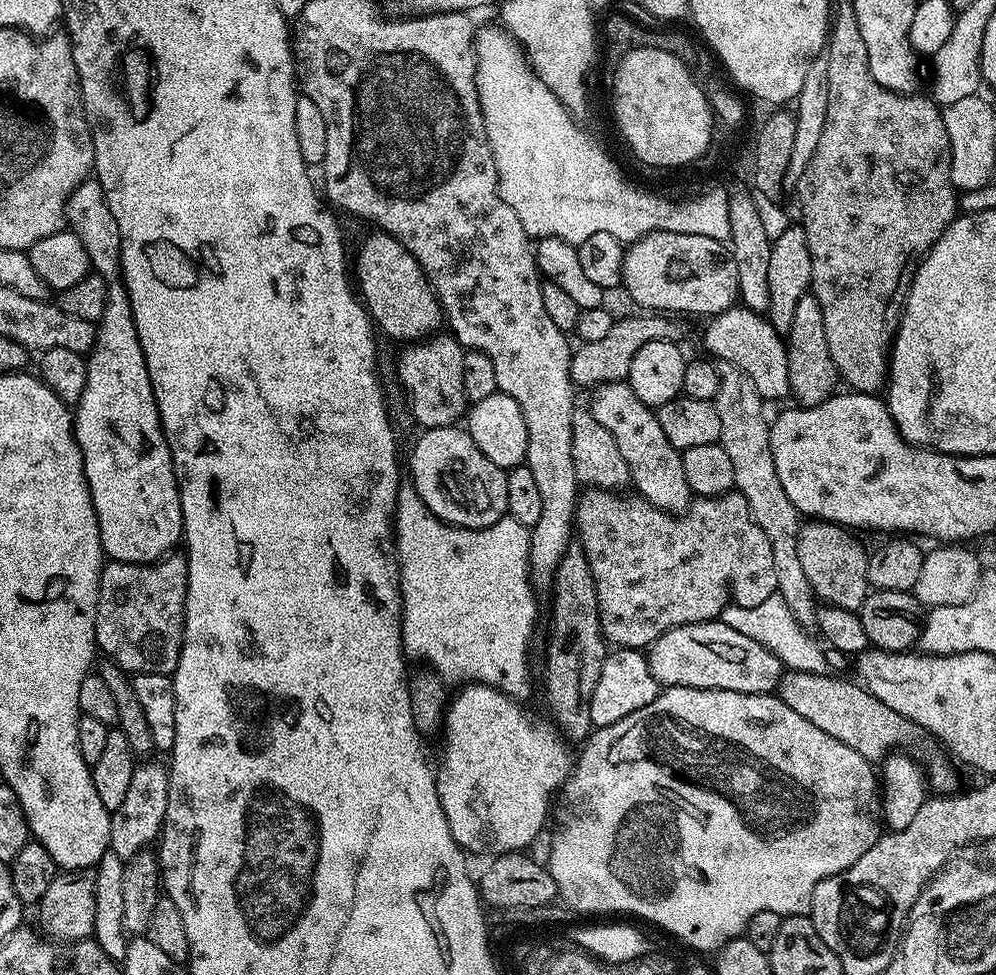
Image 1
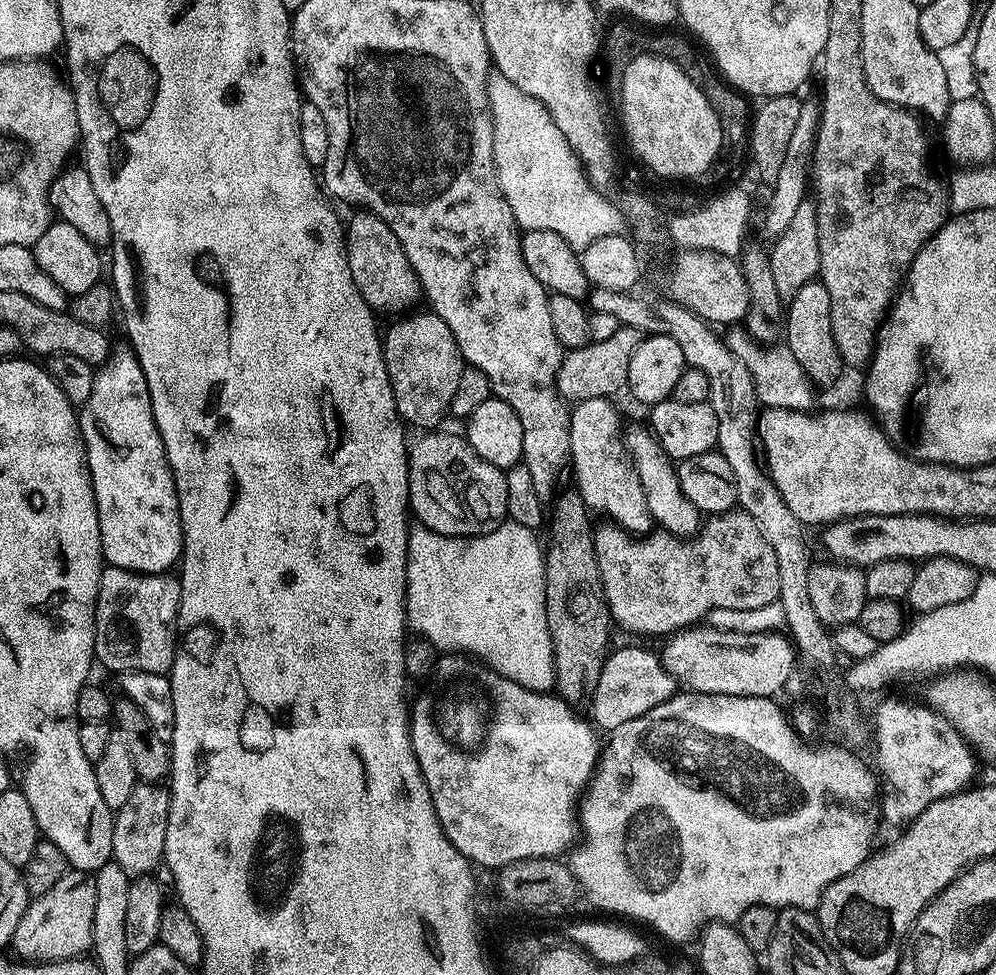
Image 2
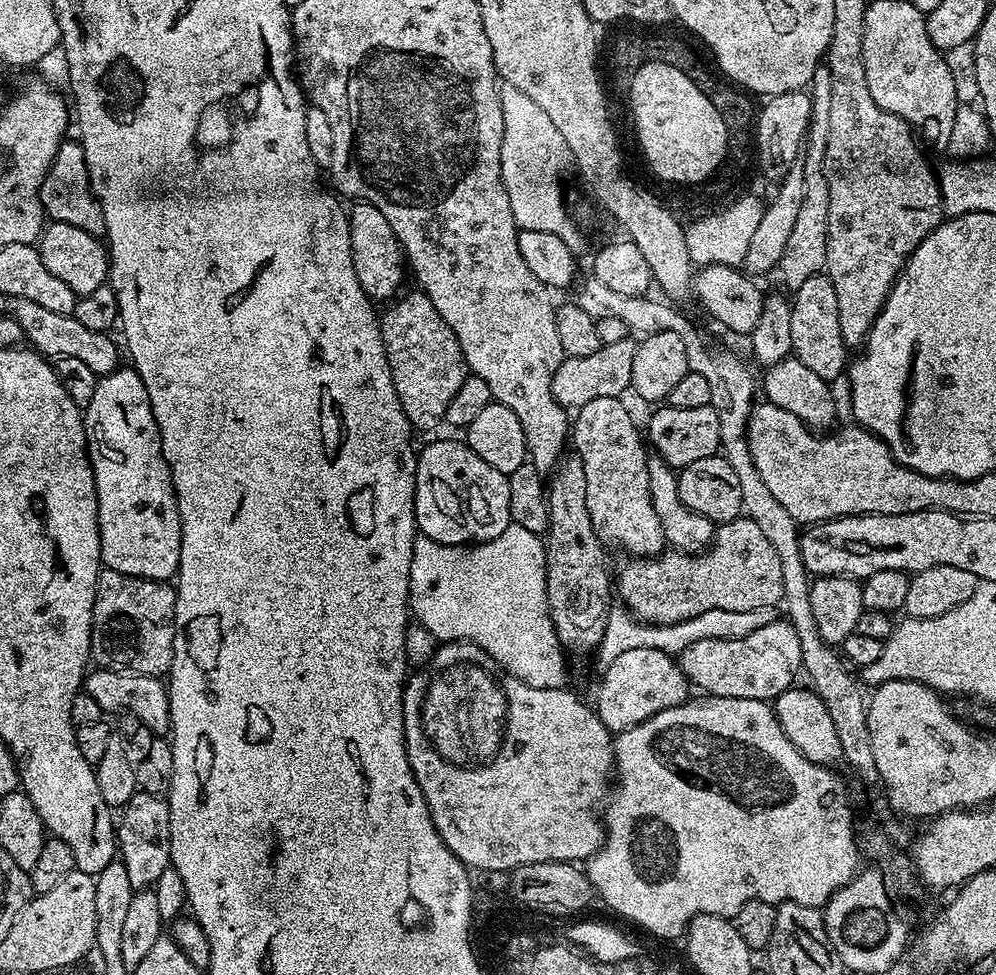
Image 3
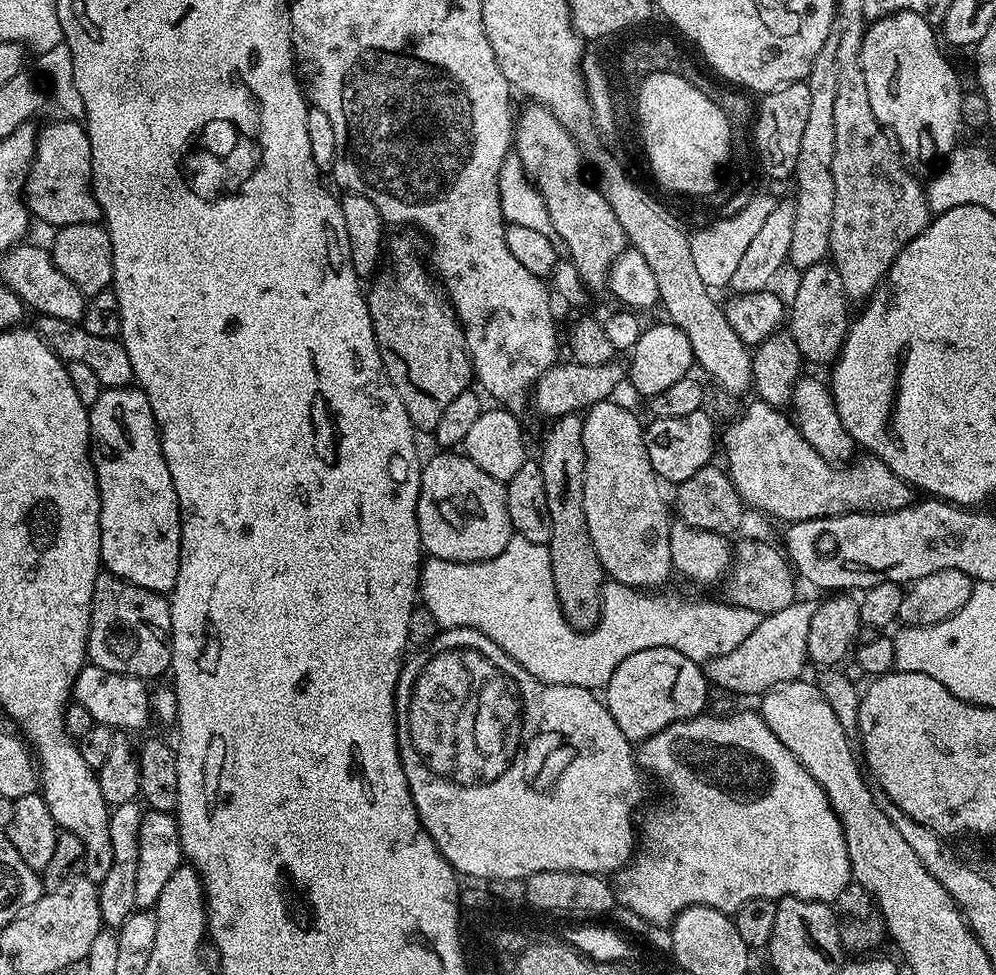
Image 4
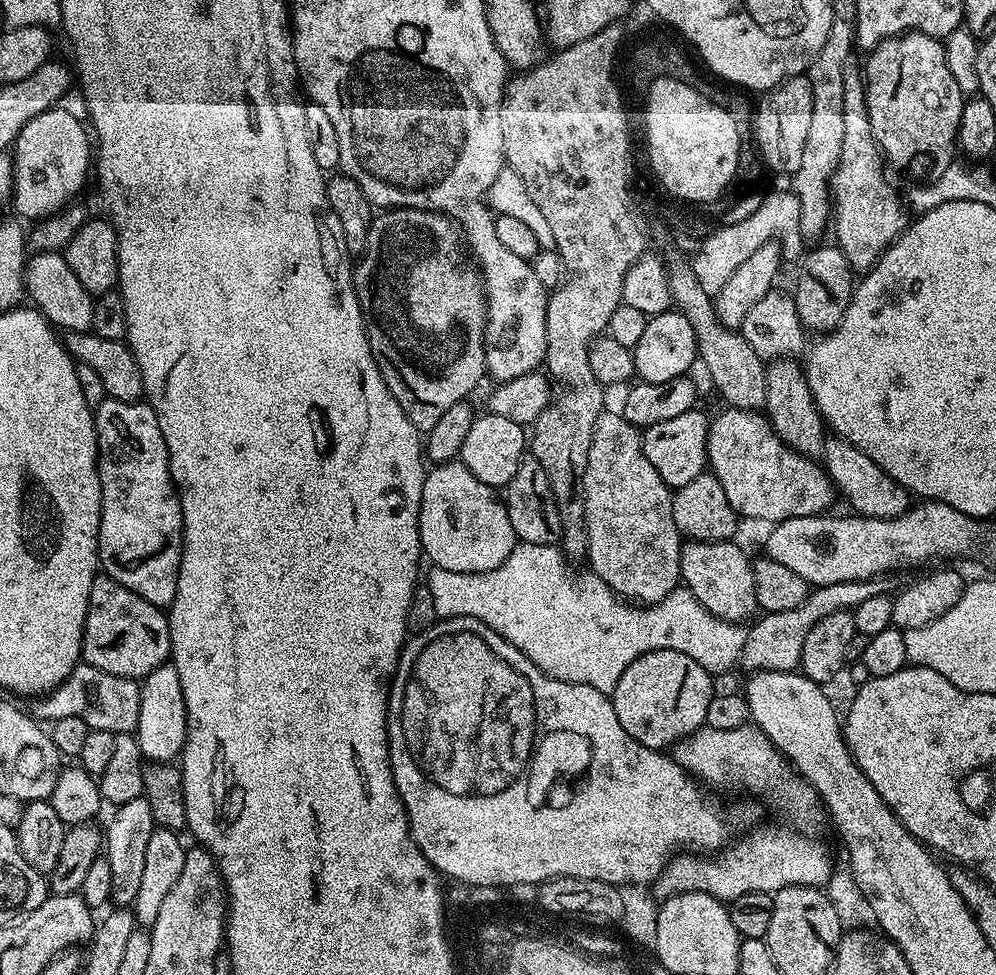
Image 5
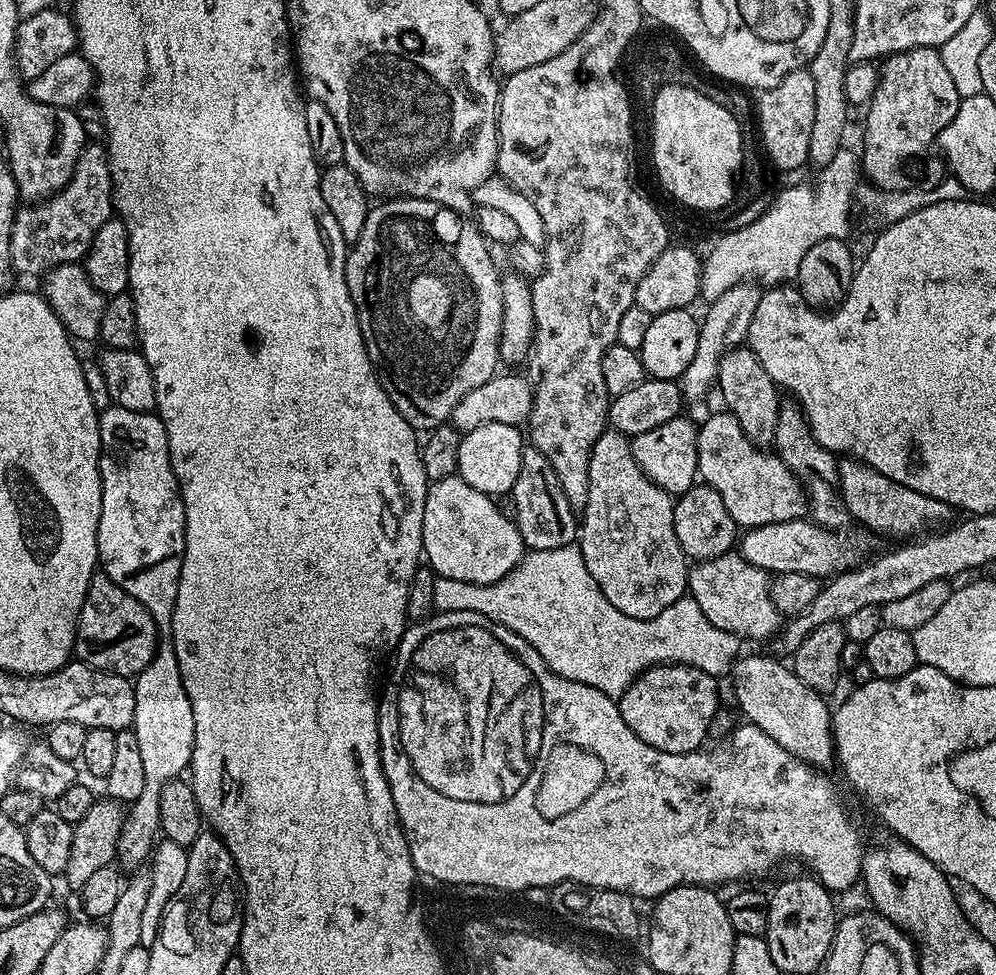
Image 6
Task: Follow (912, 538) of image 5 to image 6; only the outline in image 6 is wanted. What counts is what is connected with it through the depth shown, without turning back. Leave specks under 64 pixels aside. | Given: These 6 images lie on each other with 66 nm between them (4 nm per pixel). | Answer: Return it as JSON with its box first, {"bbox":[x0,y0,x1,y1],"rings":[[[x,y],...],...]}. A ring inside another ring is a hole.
{"bbox":[738,518,868,578],"rings":[[[808,518],[774,522],[747,529],[739,537],[738,554],[746,563],[758,566],[769,574],[797,572],[817,578],[828,578],[837,572],[846,572],[849,568],[857,567],[865,559],[864,551],[868,548],[867,542],[864,541],[865,533],[855,531],[822,528]]]}

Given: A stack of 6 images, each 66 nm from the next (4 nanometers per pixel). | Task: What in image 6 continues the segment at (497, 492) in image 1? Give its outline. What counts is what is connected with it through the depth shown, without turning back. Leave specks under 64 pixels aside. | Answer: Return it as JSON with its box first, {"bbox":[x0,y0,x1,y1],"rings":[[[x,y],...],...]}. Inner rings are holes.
{"bbox":[422,474,526,584],"rings":[[[458,474],[431,481],[422,514],[422,556],[427,567],[442,578],[454,578],[454,582],[471,584],[493,584],[506,578],[510,570],[517,568],[526,551],[524,539],[516,529],[515,519],[496,504],[499,503],[493,497],[482,494],[482,490],[474,490],[474,486],[470,486],[470,482],[466,482]]]}

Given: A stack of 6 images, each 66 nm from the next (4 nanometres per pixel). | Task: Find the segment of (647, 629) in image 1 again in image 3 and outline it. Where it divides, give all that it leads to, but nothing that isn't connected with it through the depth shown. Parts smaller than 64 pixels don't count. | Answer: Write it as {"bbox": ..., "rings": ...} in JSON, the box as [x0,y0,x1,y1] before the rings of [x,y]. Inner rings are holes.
{"bbox":[614,514,784,624],"rings":[[[741,514],[735,520],[730,520],[726,524],[721,524],[715,529],[714,539],[703,552],[693,554],[691,552],[678,552],[675,550],[657,551],[647,558],[628,558],[620,568],[620,573],[614,576],[614,592],[620,595],[619,603],[623,605],[635,620],[642,624],[677,624],[683,620],[692,620],[698,614],[706,614],[706,610],[734,610],[735,612],[745,612],[746,610],[758,610],[759,608],[776,608],[784,599],[782,594],[782,562],[778,562],[778,554],[774,551],[774,546],[766,542],[766,537],[762,535],[762,530],[758,530],[758,522],[748,519]]]}

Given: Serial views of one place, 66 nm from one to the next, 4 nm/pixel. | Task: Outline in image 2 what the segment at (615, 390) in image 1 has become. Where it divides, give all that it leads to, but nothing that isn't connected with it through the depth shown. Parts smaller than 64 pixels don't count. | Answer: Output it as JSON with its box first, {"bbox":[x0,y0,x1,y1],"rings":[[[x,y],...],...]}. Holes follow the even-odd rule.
{"bbox":[623,424,702,538],"rings":[[[636,424],[632,429],[623,433],[624,444],[628,447],[628,454],[631,456],[634,466],[638,470],[638,478],[642,482],[642,488],[646,494],[646,506],[648,513],[652,516],[653,521],[663,531],[670,532],[675,536],[691,538],[700,531],[702,523],[702,514],[686,498],[682,492],[682,482],[676,473],[676,464],[662,450],[658,438],[652,433],[651,427]]]}

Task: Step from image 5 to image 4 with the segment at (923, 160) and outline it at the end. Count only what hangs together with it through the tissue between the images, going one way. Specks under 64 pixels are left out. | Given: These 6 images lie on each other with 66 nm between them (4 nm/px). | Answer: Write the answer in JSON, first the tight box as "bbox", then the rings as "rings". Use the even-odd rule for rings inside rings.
{"bbox":[860,12,964,164],"rings":[[[895,12],[889,16],[883,16],[865,27],[864,37],[862,38],[862,50],[860,51],[860,65],[862,66],[862,74],[866,78],[866,94],[870,94],[870,110],[874,114],[874,118],[880,125],[888,129],[895,139],[896,147],[900,149],[901,153],[909,161],[921,160],[924,164],[938,159],[939,156],[940,160],[951,155],[953,149],[957,147],[958,141],[956,141],[956,135],[960,132],[960,119],[964,116],[964,96],[960,93],[960,80],[956,77],[956,72],[952,69],[951,62],[944,57],[943,50],[945,51],[945,49],[938,39],[937,29],[935,32],[928,24],[931,23],[925,17],[913,12]]]}

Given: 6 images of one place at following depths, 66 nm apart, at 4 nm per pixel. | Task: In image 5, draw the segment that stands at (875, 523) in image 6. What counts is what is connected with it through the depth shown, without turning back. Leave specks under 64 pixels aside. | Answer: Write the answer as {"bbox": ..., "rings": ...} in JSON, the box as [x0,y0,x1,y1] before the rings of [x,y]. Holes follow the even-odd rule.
{"bbox":[822,438,910,520],"rings":[[[839,438],[825,439],[822,467],[828,473],[835,491],[844,495],[845,502],[852,507],[849,509],[857,516],[892,520],[907,512],[910,507],[910,493],[850,442]]]}

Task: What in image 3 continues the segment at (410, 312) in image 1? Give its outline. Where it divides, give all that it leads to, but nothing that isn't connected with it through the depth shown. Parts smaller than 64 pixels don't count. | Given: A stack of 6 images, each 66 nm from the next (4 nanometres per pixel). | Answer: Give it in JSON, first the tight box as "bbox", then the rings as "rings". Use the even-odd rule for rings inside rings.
{"bbox":[347,202,406,302],"rings":[[[356,202],[351,206],[353,207],[352,212],[350,208],[347,217],[354,274],[369,300],[373,302],[391,301],[397,295],[396,287],[404,280],[404,272],[406,276],[406,257],[394,230],[390,230],[390,222],[386,222],[378,206],[370,206],[363,202]]]}

